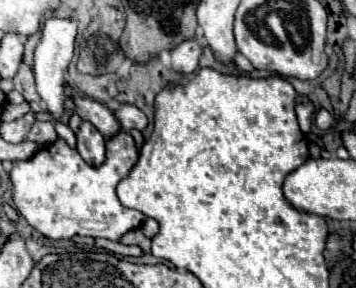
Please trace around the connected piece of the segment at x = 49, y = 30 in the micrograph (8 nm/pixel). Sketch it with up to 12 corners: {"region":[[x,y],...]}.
{"region":[[51,17],[35,49],[35,83],[53,119],[65,107],[77,23]]}

